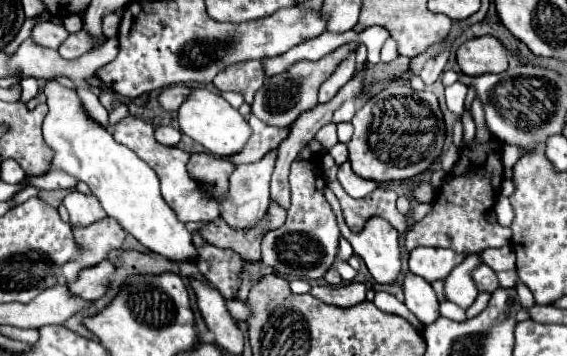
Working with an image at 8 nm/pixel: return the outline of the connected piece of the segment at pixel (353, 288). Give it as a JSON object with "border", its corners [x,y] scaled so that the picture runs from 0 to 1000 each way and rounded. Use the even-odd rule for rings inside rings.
{"border":[[[630,789],[612,795],[612,801],[594,801],[594,806],[570,801],[570,806],[552,806],[549,812],[552,834],[566,840],[577,857],[591,857],[591,862],[605,862],[605,868],[623,862],[630,851],[640,851],[644,823],[647,823],[644,801],[630,795]]]}

